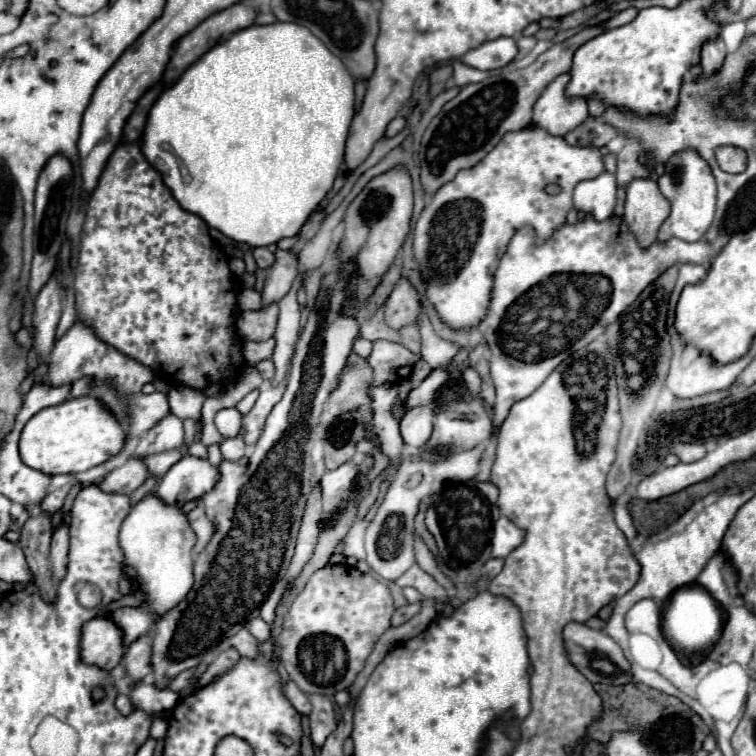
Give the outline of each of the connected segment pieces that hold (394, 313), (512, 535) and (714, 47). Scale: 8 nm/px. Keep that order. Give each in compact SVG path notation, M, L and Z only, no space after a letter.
M401 278L395 290L391 292L389 300L385 302L385 322L391 328L401 330L403 326L417 322L419 312L421 312L421 306L419 306L413 286L409 284L409 280Z
M499 518L493 526L493 538L491 538L491 550L493 558L507 558L521 542L525 532L517 528L511 520Z
M721 38L717 40L709 40L705 42L703 50L701 50L701 68L707 76L713 76L719 72L719 68L723 66L725 60L725 44Z

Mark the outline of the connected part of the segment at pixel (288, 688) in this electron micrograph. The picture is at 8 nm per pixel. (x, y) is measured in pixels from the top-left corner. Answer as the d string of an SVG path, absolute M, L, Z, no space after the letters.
M289 680L289 682L285 684L285 696L289 698L289 702L293 704L293 708L295 708L299 714L309 716L309 710L311 710L309 698L307 698L305 692L301 692L301 690L297 688L297 684L295 684L293 680Z

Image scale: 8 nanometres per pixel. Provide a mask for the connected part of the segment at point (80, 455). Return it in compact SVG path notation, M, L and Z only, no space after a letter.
M95 396L69 398L63 404L37 412L23 428L21 460L45 474L77 474L99 466L121 452L127 432L121 420Z

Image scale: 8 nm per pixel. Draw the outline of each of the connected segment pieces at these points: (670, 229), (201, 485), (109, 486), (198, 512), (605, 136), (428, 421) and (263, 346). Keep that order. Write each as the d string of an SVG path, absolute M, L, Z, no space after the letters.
M685 150L685 152L673 154L669 158L669 162L665 164L665 174L659 178L657 184L659 184L661 194L671 202L671 214L661 224L657 242L667 242L669 238L679 238L685 242L701 240L713 222L715 194L717 194L715 178L713 178L707 162L695 150Z
M185 456L169 468L161 478L155 496L165 504L183 506L195 498L207 494L219 480L219 470L209 460Z
M129 458L125 466L109 472L101 482L99 488L111 494L131 494L147 480L147 468L141 458Z
M201 506L193 508L193 510L187 514L187 522L191 524L191 528L193 528L195 536L197 536L197 542L195 542L195 546L193 546L193 552L199 554L199 552L209 544L209 540L211 540L211 536L213 536L213 524L207 520L205 510L203 510Z
M587 118L581 126L577 126L575 130L571 130L565 140L571 146L593 146L593 148L603 148L609 140L613 140L617 136L617 130L613 126L603 124L601 120L595 118Z
M433 370L415 390L411 390L407 398L407 412L401 420L401 436L405 444L421 448L429 440L433 430L435 400L447 378L447 370Z
M273 338L265 342L243 342L243 356L249 364L257 364L261 360L269 360L273 354Z

